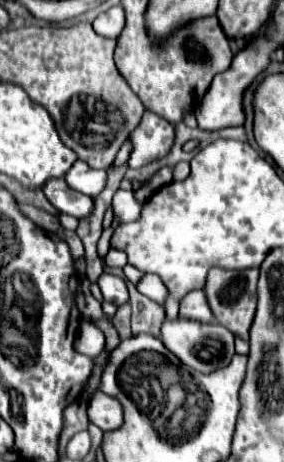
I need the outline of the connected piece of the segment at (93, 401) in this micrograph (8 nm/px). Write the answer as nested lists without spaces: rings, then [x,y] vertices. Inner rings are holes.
[[[95,391],[95,395],[89,399],[87,417],[101,431],[111,431],[123,423],[123,407],[119,405],[119,401],[115,397]]]

